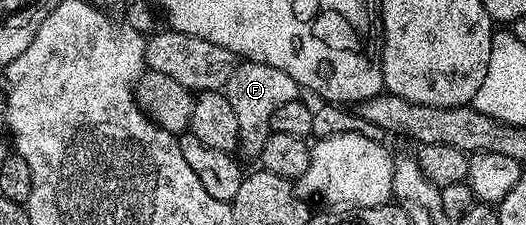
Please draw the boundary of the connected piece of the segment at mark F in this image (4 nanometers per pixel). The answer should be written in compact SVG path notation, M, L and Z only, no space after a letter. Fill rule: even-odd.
M240 60L233 75L229 75L225 92L237 115L238 152L259 159L267 137L273 132L271 128L273 111L285 101L296 100L301 90L292 77L285 75L285 71L277 71L277 67L269 67L256 61Z

